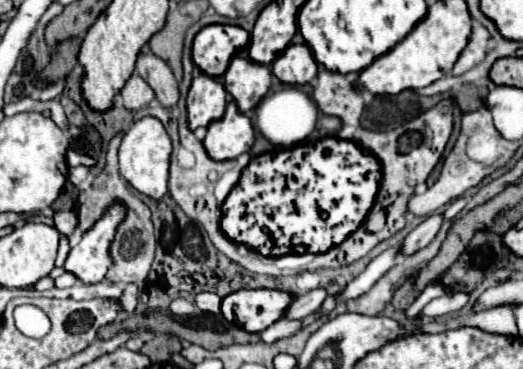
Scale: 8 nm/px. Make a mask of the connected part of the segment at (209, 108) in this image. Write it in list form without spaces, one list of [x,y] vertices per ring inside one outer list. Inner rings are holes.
[[[198,75],[192,81],[192,87],[186,97],[188,109],[188,129],[208,127],[212,121],[218,121],[224,115],[226,91],[218,79],[208,75]]]

